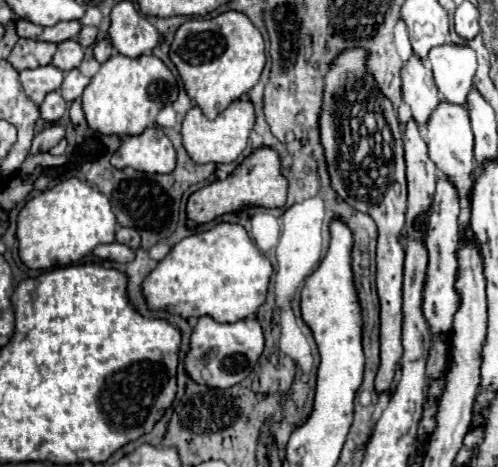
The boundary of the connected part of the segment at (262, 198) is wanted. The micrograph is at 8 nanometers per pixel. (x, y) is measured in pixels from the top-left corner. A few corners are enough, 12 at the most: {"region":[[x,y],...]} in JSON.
{"region":[[258,147],[224,181],[194,191],[186,215],[210,223],[284,207],[280,157]]}

